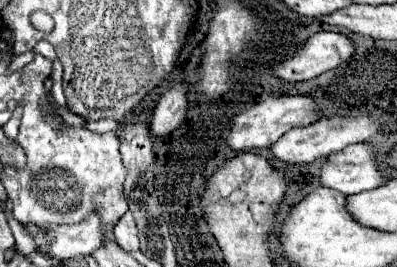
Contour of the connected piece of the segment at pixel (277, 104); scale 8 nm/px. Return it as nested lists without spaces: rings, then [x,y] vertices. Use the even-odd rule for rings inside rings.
[[[280,96],[280,98],[266,98],[260,104],[240,112],[232,120],[232,128],[226,140],[226,146],[236,152],[252,152],[260,148],[270,148],[282,134],[296,126],[308,126],[320,118],[320,108],[312,98],[306,96]]]

